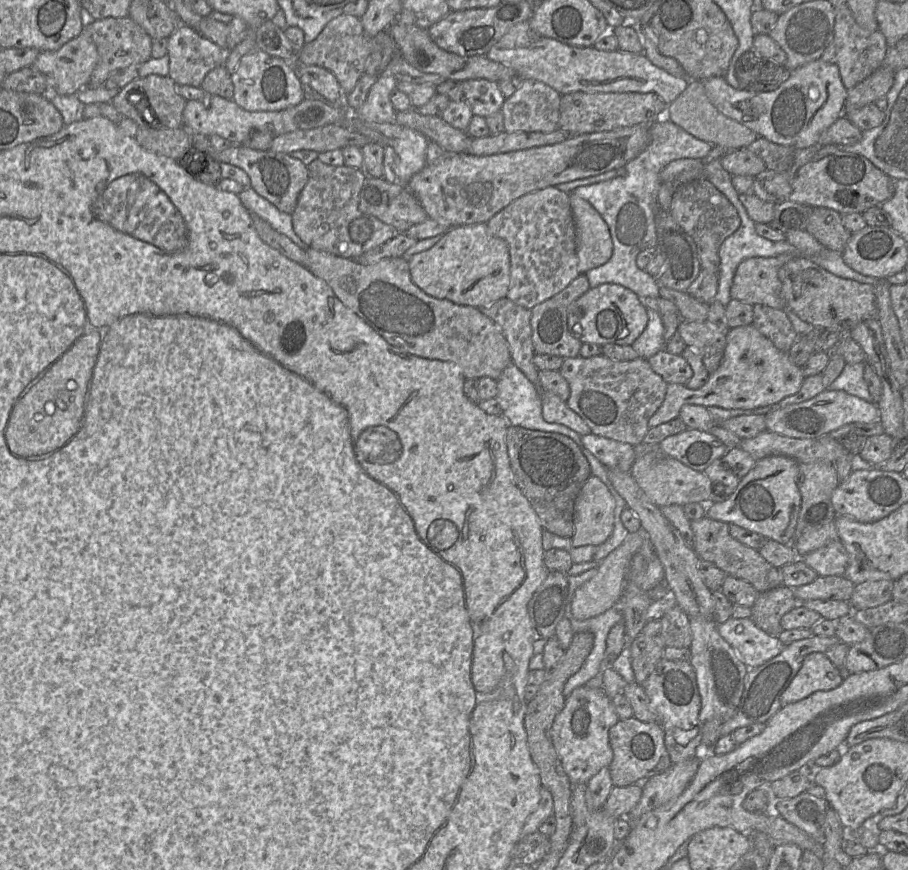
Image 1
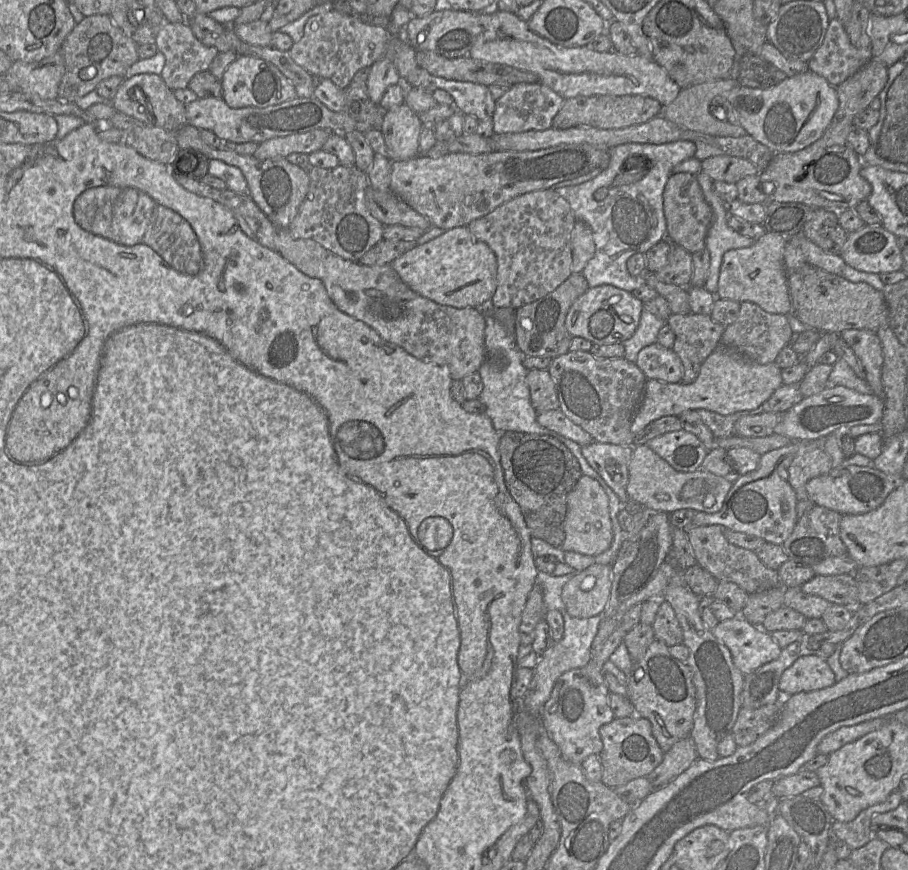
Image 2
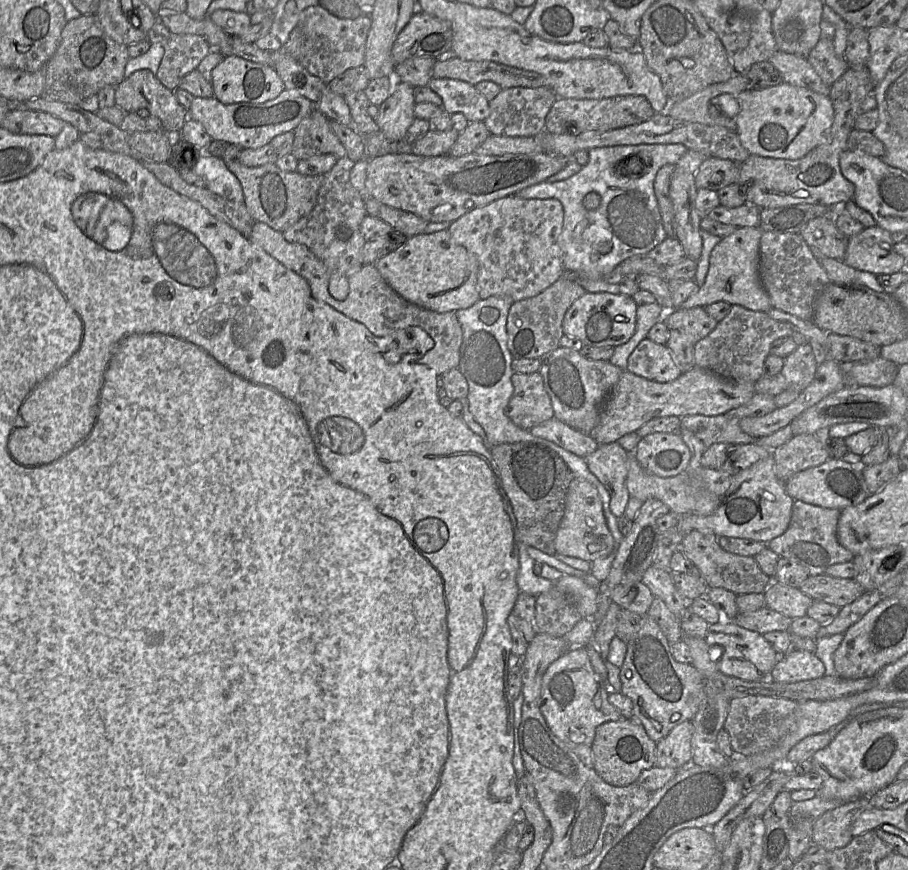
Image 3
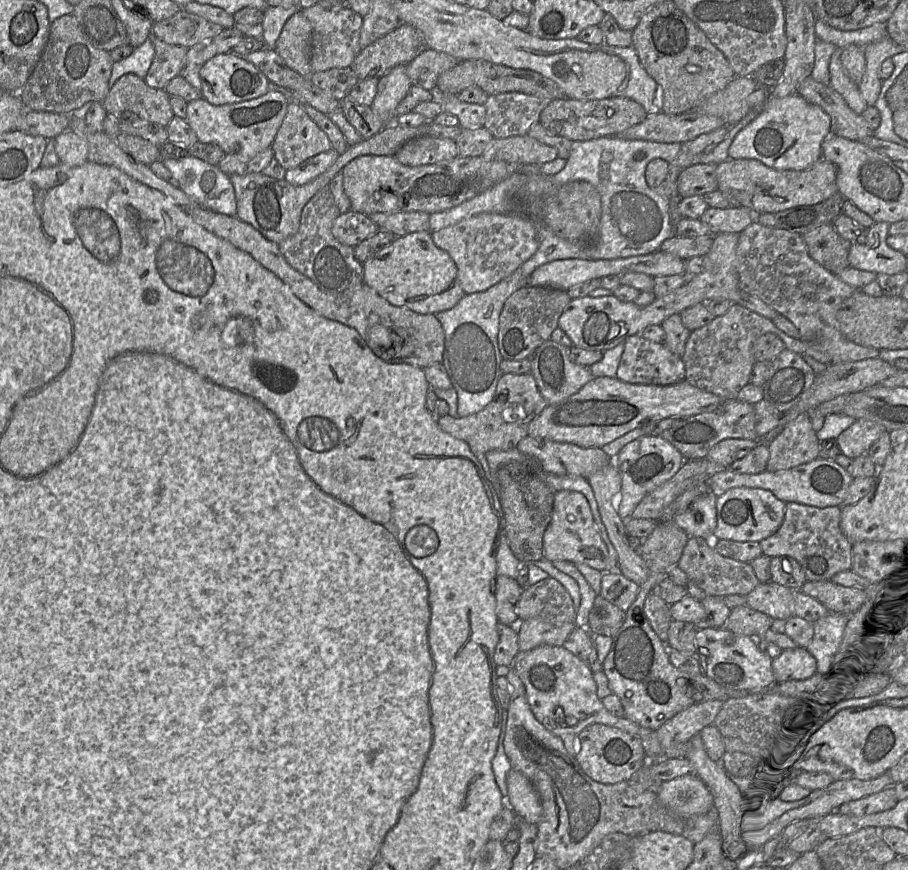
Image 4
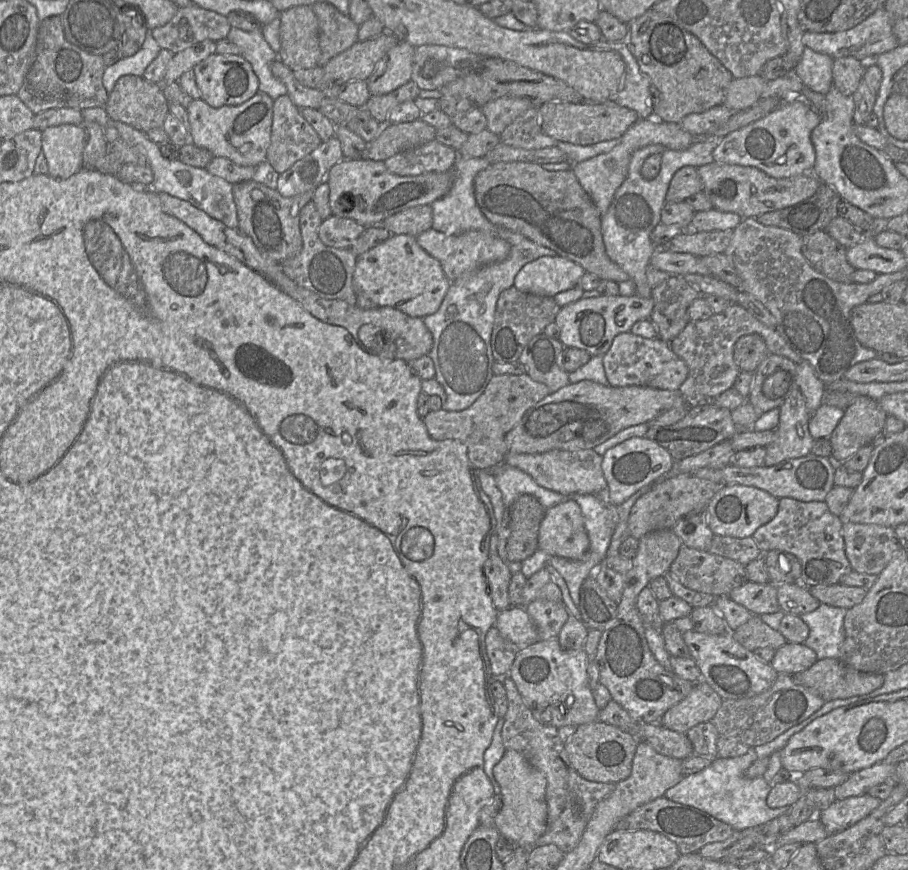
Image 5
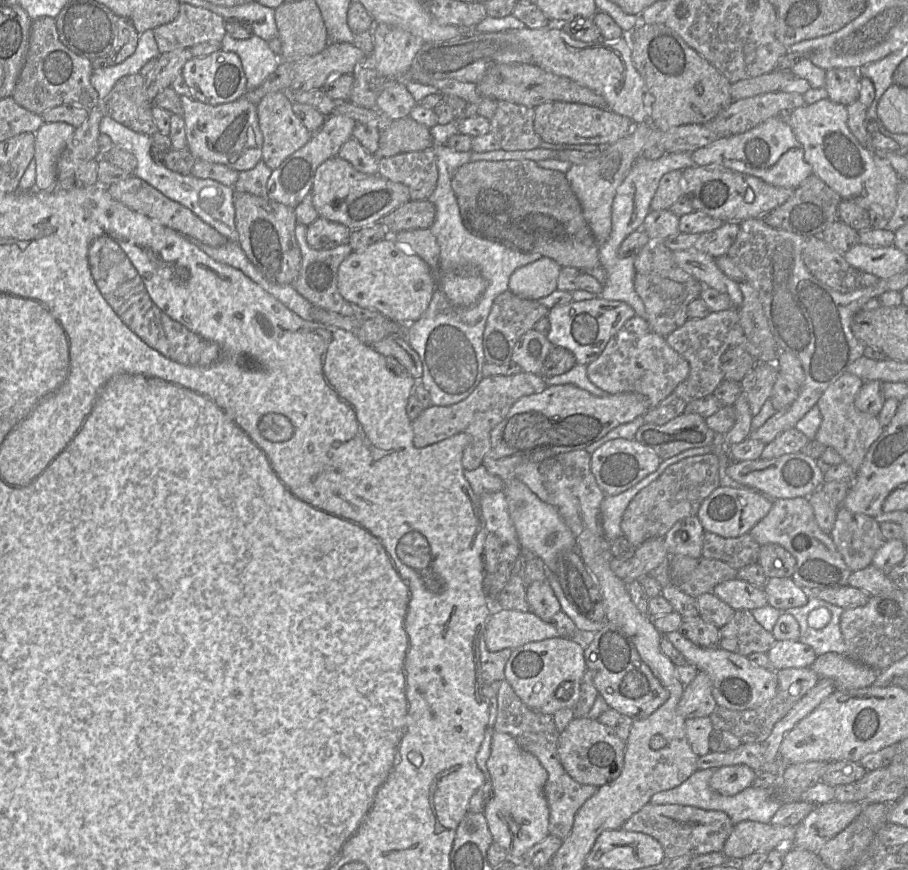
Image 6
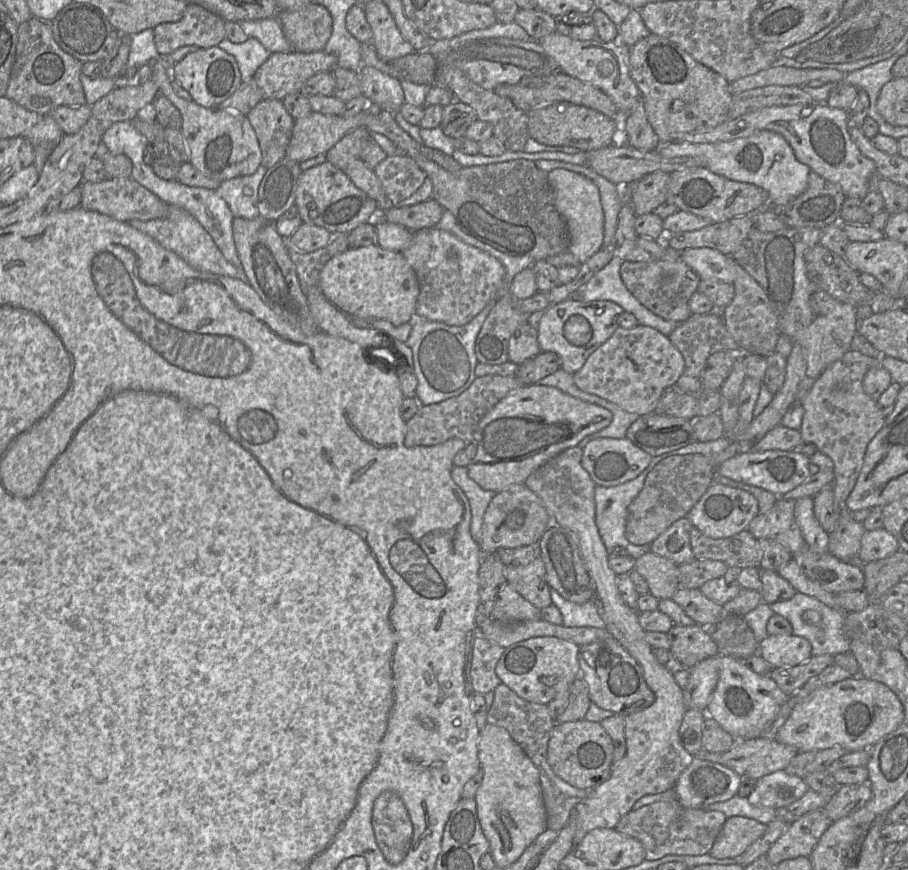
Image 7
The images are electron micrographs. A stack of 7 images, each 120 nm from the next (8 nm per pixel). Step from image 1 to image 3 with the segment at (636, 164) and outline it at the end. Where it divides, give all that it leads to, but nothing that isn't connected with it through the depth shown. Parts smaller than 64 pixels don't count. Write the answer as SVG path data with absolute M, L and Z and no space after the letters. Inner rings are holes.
M639 144L596 147L588 150L588 162L571 177L556 181L543 181L528 186L514 195L524 199L557 199L564 209L564 221L559 236L559 246L562 250L562 263L566 272L578 280L587 292L609 292L618 294L618 284L604 280L604 276L625 259L633 256L645 256L654 247L667 239L658 201L654 193L654 180L658 170L666 165L675 165L687 152L683 144ZM632 155L650 155L651 164L639 163ZM589 192L596 192L601 196L601 203L595 210L587 210L583 205L583 198Z

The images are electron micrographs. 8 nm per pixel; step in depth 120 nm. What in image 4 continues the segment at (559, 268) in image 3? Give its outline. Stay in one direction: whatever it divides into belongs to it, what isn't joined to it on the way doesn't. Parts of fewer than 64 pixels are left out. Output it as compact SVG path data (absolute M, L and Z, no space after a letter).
M479 213L432 232L433 242L455 262L465 294L482 292L511 275L539 247L535 224L526 217Z

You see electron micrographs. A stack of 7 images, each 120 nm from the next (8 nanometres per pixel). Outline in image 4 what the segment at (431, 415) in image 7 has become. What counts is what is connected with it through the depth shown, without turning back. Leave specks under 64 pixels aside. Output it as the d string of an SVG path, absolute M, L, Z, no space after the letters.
M504 373L497 384L493 400L481 411L466 417L450 414L436 417L439 427L446 433L464 440L477 456L492 450L510 450L528 435L528 427L548 405L542 396L532 373Z

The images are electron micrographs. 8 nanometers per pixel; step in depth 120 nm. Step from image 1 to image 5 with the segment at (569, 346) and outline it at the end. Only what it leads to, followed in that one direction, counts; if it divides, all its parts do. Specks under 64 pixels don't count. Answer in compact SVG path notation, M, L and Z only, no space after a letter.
M514 286L501 292L495 310L491 335L493 358L497 362L517 362L528 343L544 333L545 327L555 321L561 307L553 297L540 296L518 290Z

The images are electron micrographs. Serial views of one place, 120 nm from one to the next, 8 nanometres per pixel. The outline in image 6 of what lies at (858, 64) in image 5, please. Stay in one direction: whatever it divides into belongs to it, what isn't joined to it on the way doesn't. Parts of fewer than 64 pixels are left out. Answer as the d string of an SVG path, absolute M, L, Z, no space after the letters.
M833 68L827 70L825 89L828 98L835 103L848 106L859 97L860 79L858 69Z

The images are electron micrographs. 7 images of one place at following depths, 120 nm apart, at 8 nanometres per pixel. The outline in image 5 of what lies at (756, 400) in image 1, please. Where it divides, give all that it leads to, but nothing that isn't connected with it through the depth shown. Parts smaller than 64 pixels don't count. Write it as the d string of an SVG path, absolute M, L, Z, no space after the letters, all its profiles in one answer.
M591 380L570 383L551 392L526 411L506 435L508 453L539 454L551 450L593 449L625 428L646 423L672 408L685 405L679 389L613 387Z

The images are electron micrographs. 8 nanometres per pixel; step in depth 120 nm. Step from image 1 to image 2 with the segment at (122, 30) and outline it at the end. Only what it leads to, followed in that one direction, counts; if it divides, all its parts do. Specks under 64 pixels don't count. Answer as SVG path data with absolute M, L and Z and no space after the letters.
M92 15L84 17L84 19L76 23L72 31L64 39L60 52L64 59L64 74L58 87L57 100L66 102L75 102L77 99L95 90L100 82L111 76L125 77L127 70L137 60L138 44L131 38L127 37L123 31L117 27L109 15Z

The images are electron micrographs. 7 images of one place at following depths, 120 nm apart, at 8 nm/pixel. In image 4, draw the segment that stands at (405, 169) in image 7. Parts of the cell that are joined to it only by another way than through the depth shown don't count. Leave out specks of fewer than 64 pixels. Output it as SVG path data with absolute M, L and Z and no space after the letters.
M425 135L407 142L395 154L407 166L446 162L459 156L456 140Z

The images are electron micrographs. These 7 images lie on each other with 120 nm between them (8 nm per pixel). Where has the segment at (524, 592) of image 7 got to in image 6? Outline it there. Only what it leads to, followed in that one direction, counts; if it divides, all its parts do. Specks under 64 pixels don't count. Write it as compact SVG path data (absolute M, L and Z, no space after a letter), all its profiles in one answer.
M548 579L526 586L526 598L530 611L545 622L550 623L552 617L562 610Z

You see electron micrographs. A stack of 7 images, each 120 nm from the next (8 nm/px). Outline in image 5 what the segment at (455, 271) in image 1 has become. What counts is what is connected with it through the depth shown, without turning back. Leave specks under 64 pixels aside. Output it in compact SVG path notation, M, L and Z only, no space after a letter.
M402 234L392 235L357 256L353 285L376 306L393 307L411 317L423 318L440 308L451 281L440 262L419 246L416 237Z

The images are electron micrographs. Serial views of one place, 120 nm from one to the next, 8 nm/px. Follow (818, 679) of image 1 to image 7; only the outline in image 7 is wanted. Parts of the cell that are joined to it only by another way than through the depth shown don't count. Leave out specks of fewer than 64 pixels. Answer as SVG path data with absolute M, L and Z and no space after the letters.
M768 634L759 642L759 651L771 668L796 666L812 656L810 642L794 634Z

